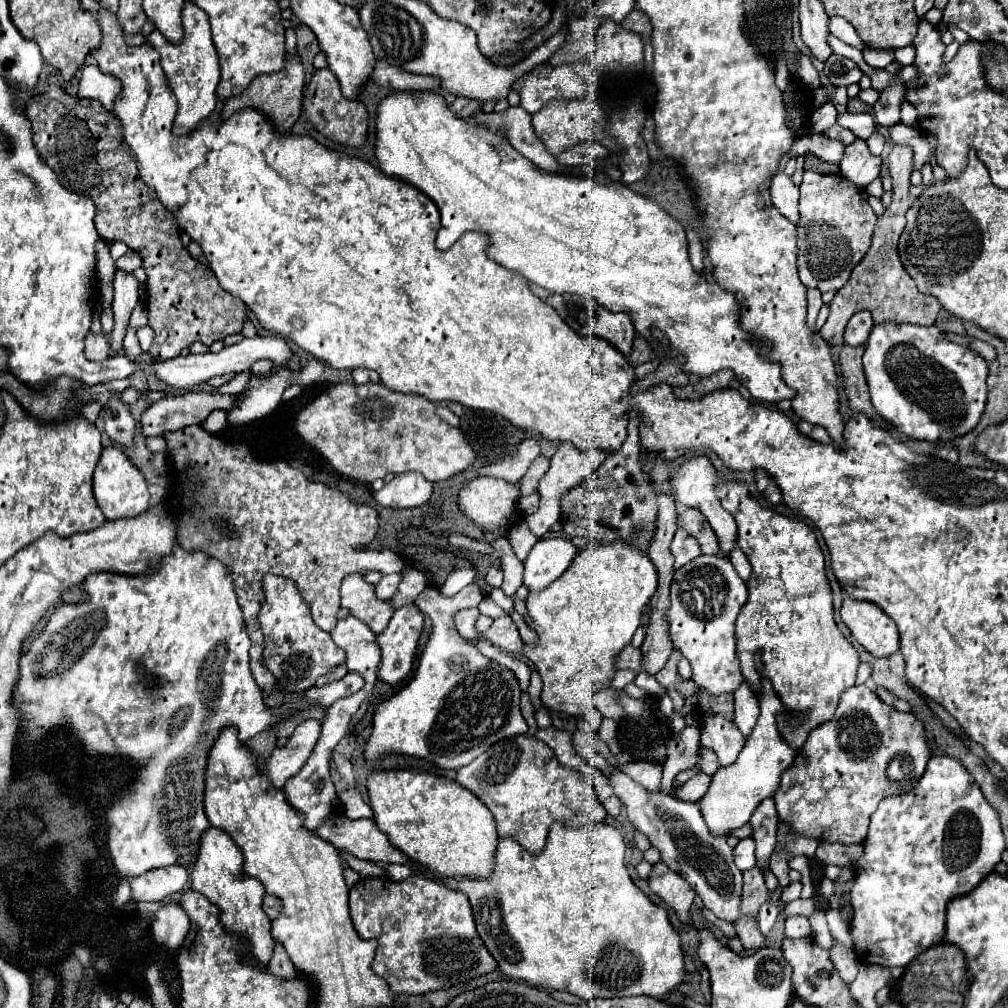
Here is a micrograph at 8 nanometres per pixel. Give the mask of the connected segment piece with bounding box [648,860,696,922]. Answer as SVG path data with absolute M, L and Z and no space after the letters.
M662 860L652 866L648 876L650 890L658 894L668 906L672 906L682 922L690 922L690 906L694 902L694 890L688 886L680 874L674 874Z

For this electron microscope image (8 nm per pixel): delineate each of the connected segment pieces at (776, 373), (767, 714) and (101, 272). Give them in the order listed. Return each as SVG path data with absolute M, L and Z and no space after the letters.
M426 90L386 96L378 106L376 136L380 170L386 176L412 184L440 208L442 228L436 238L440 250L448 250L464 232L484 232L490 240L486 248L488 258L520 272L526 280L550 292L570 292L592 298L612 312L626 312L636 332L650 344L656 344L652 326L664 332L668 338L666 352L686 356L684 372L710 376L730 368L760 402L774 404L794 398L794 390L782 380L780 364L760 358L758 340L738 326L740 304L736 296L722 290L710 276L694 272L688 260L688 242L682 224L658 208L654 200L634 194L628 186L608 178L604 172L596 172L594 176L544 172L514 150L502 136L456 118L442 96Z
M762 680L762 692L758 694L758 702L760 702L760 718L756 722L754 732L750 734L750 738L744 744L744 750L740 752L740 756L736 758L734 764L720 768L710 782L708 792L698 800L702 818L708 826L708 830L714 836L728 836L732 830L744 826L754 808L764 800L770 798L780 782L780 776L784 770L788 770L796 758L796 752L784 742L784 738L778 732L776 726L776 714L784 714L782 702L778 700L770 680Z
M102 238L96 244L96 258L98 258L98 286L106 286L114 278L116 262L112 260L112 256L108 252L108 244Z

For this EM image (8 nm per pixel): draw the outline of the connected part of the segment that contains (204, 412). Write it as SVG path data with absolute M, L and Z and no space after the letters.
M188 392L180 396L164 396L156 404L150 406L150 410L142 416L142 434L144 436L164 436L168 432L202 424L206 416L220 408L228 410L232 408L234 396L222 396L222 394L208 394L208 392Z

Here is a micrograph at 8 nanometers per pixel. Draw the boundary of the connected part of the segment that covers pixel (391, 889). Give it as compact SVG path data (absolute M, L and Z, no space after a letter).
M412 874L408 880L392 882L390 878L364 878L350 890L350 916L356 932L362 938L376 938L378 950L372 970L382 976L394 994L424 994L444 986L460 984L468 978L478 978L494 972L496 960L486 950L476 932L474 916L466 894L446 888L442 882L430 880L422 874Z

